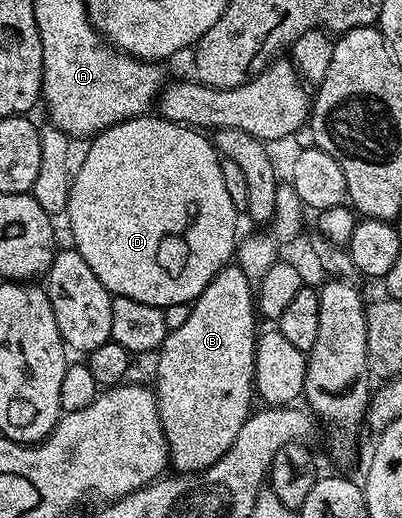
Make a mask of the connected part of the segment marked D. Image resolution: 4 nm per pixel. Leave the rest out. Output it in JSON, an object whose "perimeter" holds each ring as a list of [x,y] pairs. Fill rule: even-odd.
{"perimeter":[[[147,113],[112,125],[89,140],[90,148],[87,149],[78,171],[76,167],[70,181],[70,196],[64,219],[70,222],[70,235],[74,238],[73,250],[78,251],[80,257],[84,257],[84,261],[88,261],[92,273],[100,277],[100,285],[107,287],[111,296],[132,297],[132,301],[144,301],[144,305],[163,309],[181,303],[192,304],[212,279],[220,273],[222,267],[231,262],[236,251],[234,234],[238,231],[240,211],[232,205],[232,197],[228,197],[228,189],[224,186],[222,159],[214,148],[213,142],[202,135],[205,134],[201,130],[187,127],[185,123],[173,123],[157,113]]]}

